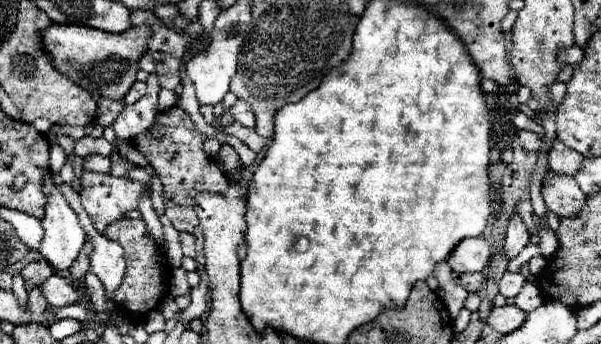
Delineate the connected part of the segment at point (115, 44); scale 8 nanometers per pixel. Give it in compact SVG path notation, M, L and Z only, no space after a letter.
M58 25L44 33L44 47L50 53L54 67L74 79L90 93L98 93L110 99L122 99L130 85L136 81L138 59L148 49L148 39L152 37L152 29L148 25L130 27L124 33L106 33L84 25Z

